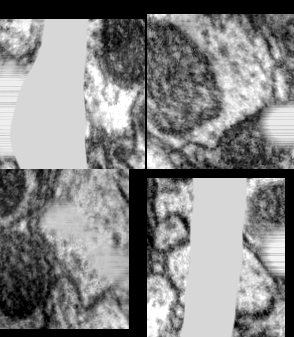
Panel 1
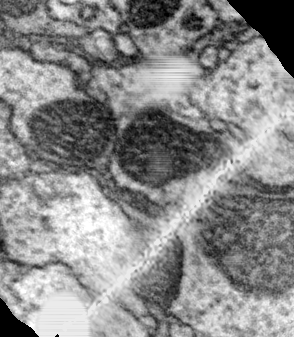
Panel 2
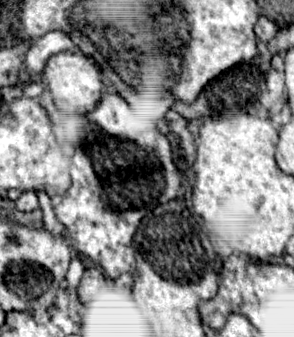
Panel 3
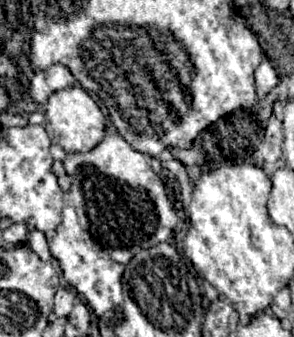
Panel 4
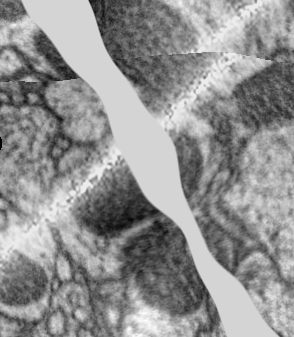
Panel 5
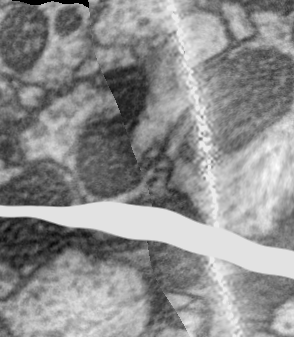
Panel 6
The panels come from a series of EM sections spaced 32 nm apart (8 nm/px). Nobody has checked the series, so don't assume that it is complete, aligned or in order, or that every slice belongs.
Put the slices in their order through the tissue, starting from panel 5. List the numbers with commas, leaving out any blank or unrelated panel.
5, 1, 6, 4, 2, 3

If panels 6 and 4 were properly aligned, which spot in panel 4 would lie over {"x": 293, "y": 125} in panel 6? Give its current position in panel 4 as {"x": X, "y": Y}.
{"x": 186, "y": 25}

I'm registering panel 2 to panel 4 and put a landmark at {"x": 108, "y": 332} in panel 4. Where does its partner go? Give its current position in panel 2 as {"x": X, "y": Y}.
{"x": 74, "y": 64}

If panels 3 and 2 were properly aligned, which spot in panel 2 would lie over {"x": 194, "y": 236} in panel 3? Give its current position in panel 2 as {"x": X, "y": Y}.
{"x": 68, "y": 154}

